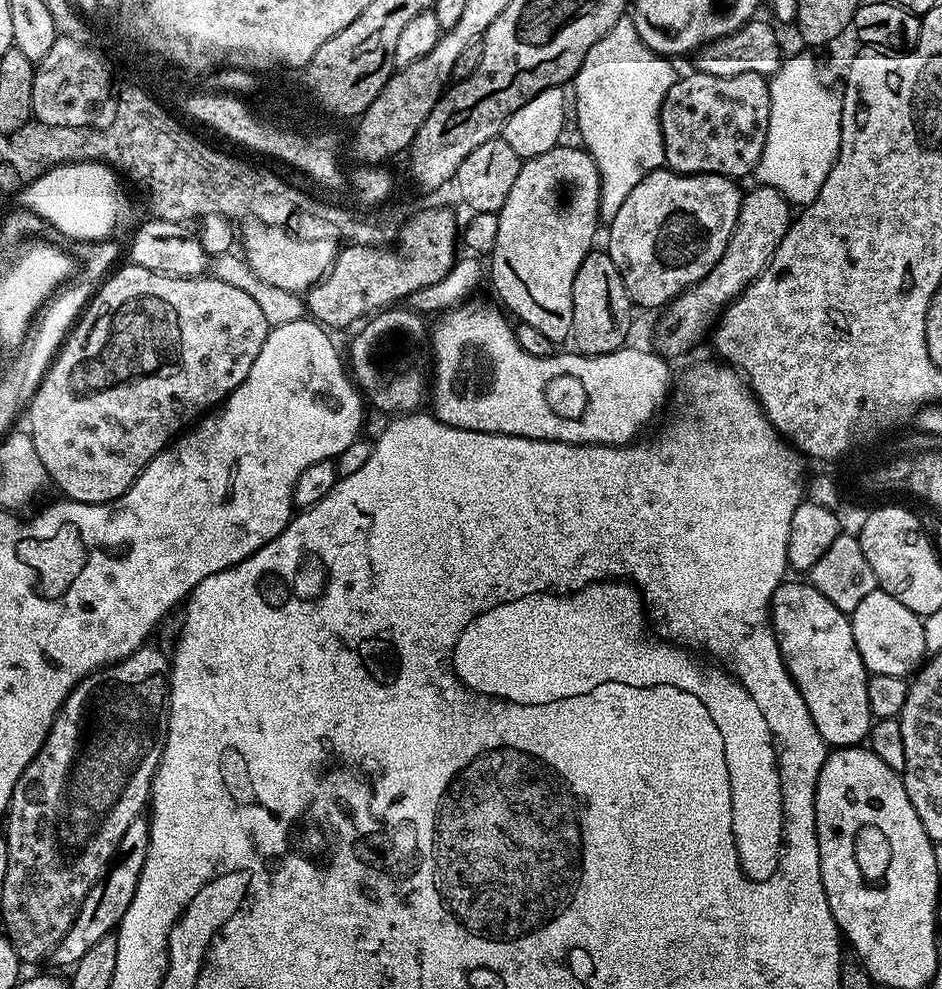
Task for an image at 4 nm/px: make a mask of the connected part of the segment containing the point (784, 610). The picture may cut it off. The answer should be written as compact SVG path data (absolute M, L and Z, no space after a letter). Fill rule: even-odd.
M785 582L780 584L778 590L772 596L770 619L772 621L772 629L776 632L776 640L780 643L780 653L784 655L784 665L787 666L793 682L798 686L798 690L806 702L806 710L810 710L810 718L814 718L814 726L818 726L818 734L822 734L825 744L833 749L863 745L867 741L868 734L871 732L874 723L874 717L870 710L870 698L868 697L868 678L870 673L862 660L862 654L858 652L849 613L838 610L838 606L834 606L834 602L830 602L830 598L826 598L826 594L819 592L811 582L804 582L804 584Z

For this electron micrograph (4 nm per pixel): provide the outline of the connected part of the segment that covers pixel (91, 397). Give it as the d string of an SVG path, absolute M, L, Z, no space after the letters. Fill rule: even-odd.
M131 262L125 264L125 268L118 269L116 273L113 271L88 301L87 307L68 333L59 352L56 353L55 360L41 378L37 392L34 393L26 409L29 424L27 427L30 429L34 450L37 451L42 466L48 471L49 481L53 485L56 483L64 491L61 493L67 499L77 500L83 504L108 504L111 500L117 500L136 481L140 469L169 447L174 438L179 437L189 425L199 421L209 410L223 404L229 394L250 374L262 350L262 342L270 331L266 314L258 306L256 299L240 288L209 278L207 275L195 278L162 276Z

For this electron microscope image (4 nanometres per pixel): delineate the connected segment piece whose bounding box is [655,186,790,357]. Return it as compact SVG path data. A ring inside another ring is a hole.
M756 186L753 192L743 193L736 228L732 231L720 261L698 283L685 288L663 309L664 317L661 318L660 329L656 332L657 346L655 345L661 353L672 357L679 352L690 351L703 338L704 331L706 336L720 313L743 292L744 287L752 283L768 267L777 246L788 232L788 208L790 209L789 201L785 200L776 188Z

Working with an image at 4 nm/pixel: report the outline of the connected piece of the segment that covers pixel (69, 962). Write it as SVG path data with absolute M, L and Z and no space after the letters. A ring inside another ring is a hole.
M141 814L130 822L126 834L122 834L122 842L116 848L116 854L108 871L100 877L97 884L92 887L90 894L82 902L70 930L66 930L66 938L54 946L50 960L56 963L60 970L71 969L72 965L83 958L92 947L107 936L113 935L120 927L126 910L130 910L130 902L134 902L134 890L138 890L138 878L142 874L142 866L146 866L146 854L150 846L151 823L147 815Z

